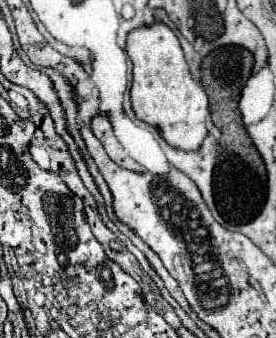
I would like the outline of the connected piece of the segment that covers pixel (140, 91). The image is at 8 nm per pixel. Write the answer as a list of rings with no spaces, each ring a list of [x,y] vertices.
[[[156,21],[152,25],[132,29],[126,39],[126,53],[132,61],[130,101],[136,117],[156,127],[172,147],[180,147],[184,151],[194,151],[200,147],[208,133],[208,95],[202,85],[192,79],[184,51],[174,31],[168,25]]]

